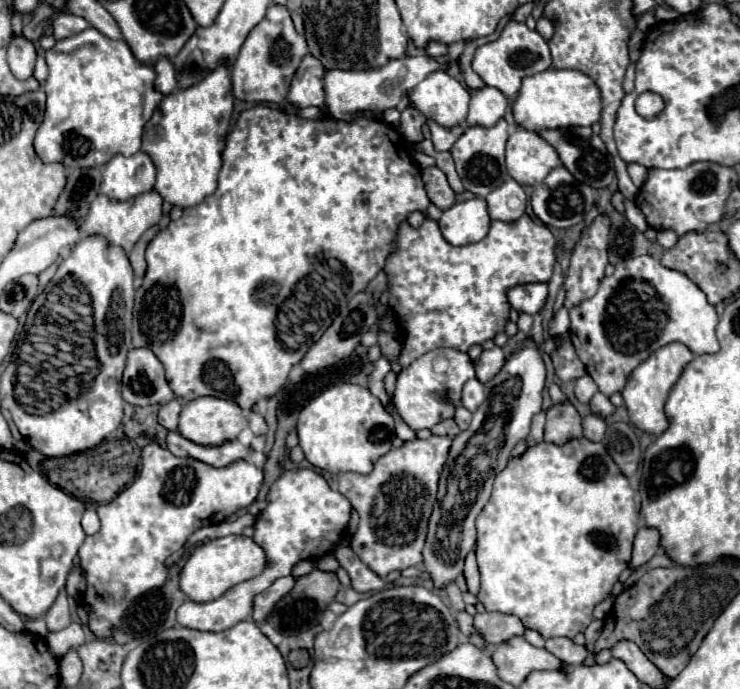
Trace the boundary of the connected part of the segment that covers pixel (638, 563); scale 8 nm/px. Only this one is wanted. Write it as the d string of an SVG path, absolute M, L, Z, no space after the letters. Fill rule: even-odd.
M639 528L637 536L635 536L635 542L633 542L633 556L631 556L631 562L629 562L629 568L637 570L641 568L643 564L647 564L653 554L659 552L659 534L657 530L653 528Z

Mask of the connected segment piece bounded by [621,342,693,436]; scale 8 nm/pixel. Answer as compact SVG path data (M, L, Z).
M671 342L663 348L659 348L657 352L653 352L643 364L639 364L639 368L635 368L635 372L631 372L621 396L623 396L623 402L627 406L629 420L637 428L641 428L649 434L655 434L655 436L661 436L667 430L667 418L665 418L663 406L667 402L671 388L675 386L675 382L679 380L679 376L683 374L685 366L691 360L693 360L693 352L685 344Z

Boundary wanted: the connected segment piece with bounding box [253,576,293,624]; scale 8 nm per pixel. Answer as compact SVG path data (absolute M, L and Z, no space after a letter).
M293 576L287 578L279 578L275 580L265 592L261 592L259 596L255 596L255 610L253 610L253 620L257 624L267 622L269 614L273 612L275 604L293 588Z

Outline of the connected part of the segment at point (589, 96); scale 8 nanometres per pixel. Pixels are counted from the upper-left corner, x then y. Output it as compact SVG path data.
M549 68L523 80L519 96L513 106L515 122L527 130L543 128L567 128L567 126L591 126L599 122L603 110L601 90L591 76L579 70L557 70Z

